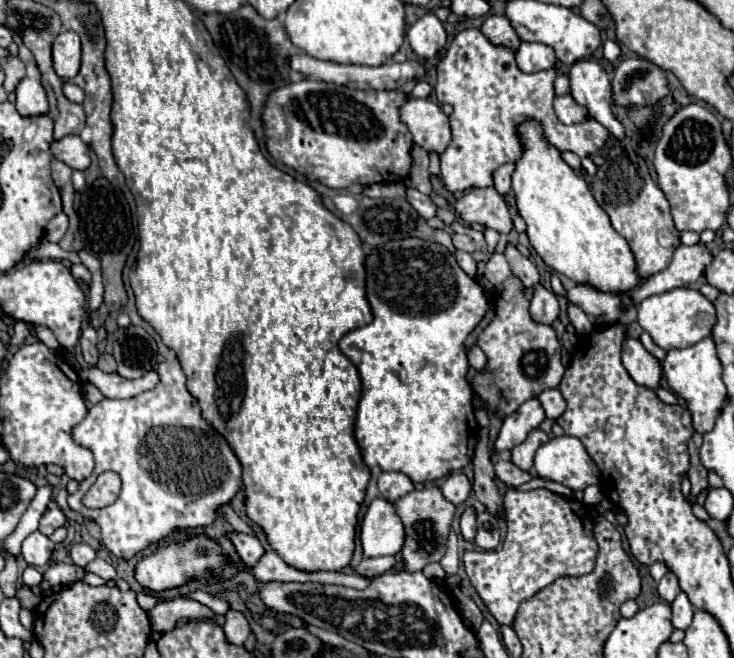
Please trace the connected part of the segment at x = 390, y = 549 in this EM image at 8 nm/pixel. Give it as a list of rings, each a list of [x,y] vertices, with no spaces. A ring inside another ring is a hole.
[[[374,498],[362,520],[360,542],[366,558],[398,554],[404,546],[404,524],[392,502]]]

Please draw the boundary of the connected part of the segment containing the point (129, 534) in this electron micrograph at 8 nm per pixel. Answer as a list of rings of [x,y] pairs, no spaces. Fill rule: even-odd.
[[[164,360],[158,366],[160,384],[156,388],[142,392],[130,400],[110,400],[104,398],[102,402],[94,404],[86,418],[72,428],[72,440],[80,446],[90,448],[96,458],[96,468],[90,478],[82,480],[78,490],[68,496],[68,506],[82,514],[84,518],[94,520],[102,528],[102,542],[104,546],[118,558],[132,558],[136,552],[144,550],[152,542],[158,542],[166,538],[172,530],[194,530],[202,526],[210,526],[214,522],[214,514],[220,508],[220,504],[228,502],[240,488],[240,476],[242,466],[238,464],[238,458],[234,456],[232,448],[226,444],[226,440],[210,428],[202,416],[198,402],[190,396],[186,390],[186,376],[178,364],[178,360]],[[104,470],[114,470],[122,478],[122,492],[120,502],[114,502],[112,506],[104,510],[88,510],[80,498],[90,488],[90,484],[96,480],[96,476]]]

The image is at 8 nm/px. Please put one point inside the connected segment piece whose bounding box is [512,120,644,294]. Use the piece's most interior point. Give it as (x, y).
(568, 229)

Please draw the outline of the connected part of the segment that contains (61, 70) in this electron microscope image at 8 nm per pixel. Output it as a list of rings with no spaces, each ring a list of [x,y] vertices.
[[[62,32],[52,46],[54,70],[60,78],[74,78],[80,70],[80,38],[76,32]]]

